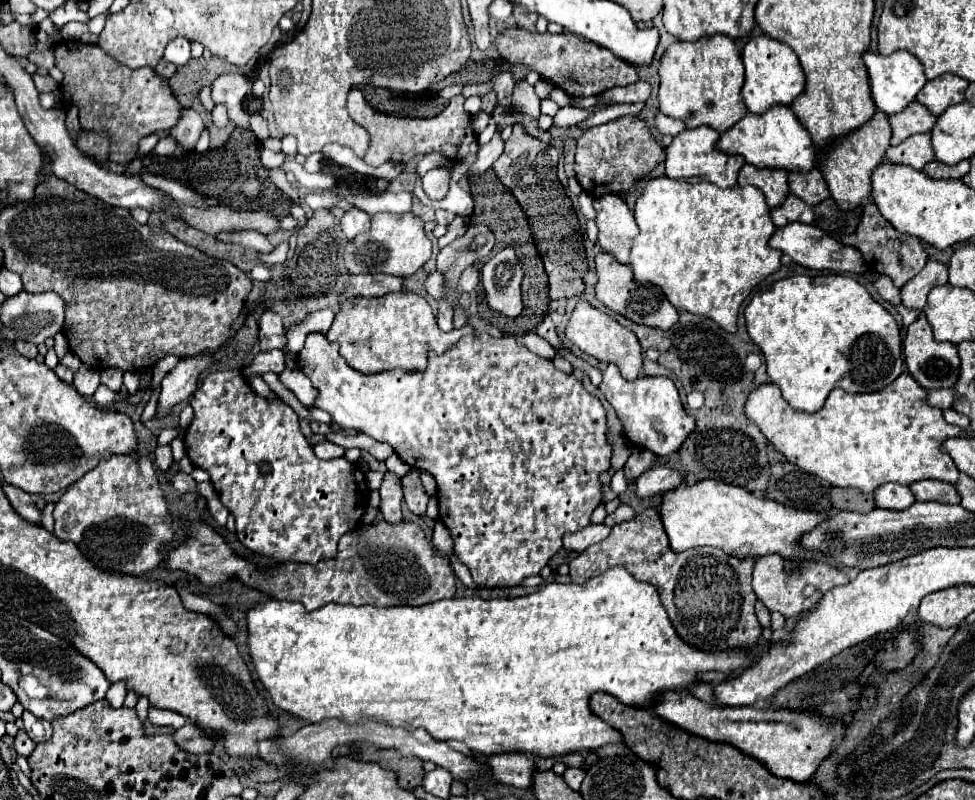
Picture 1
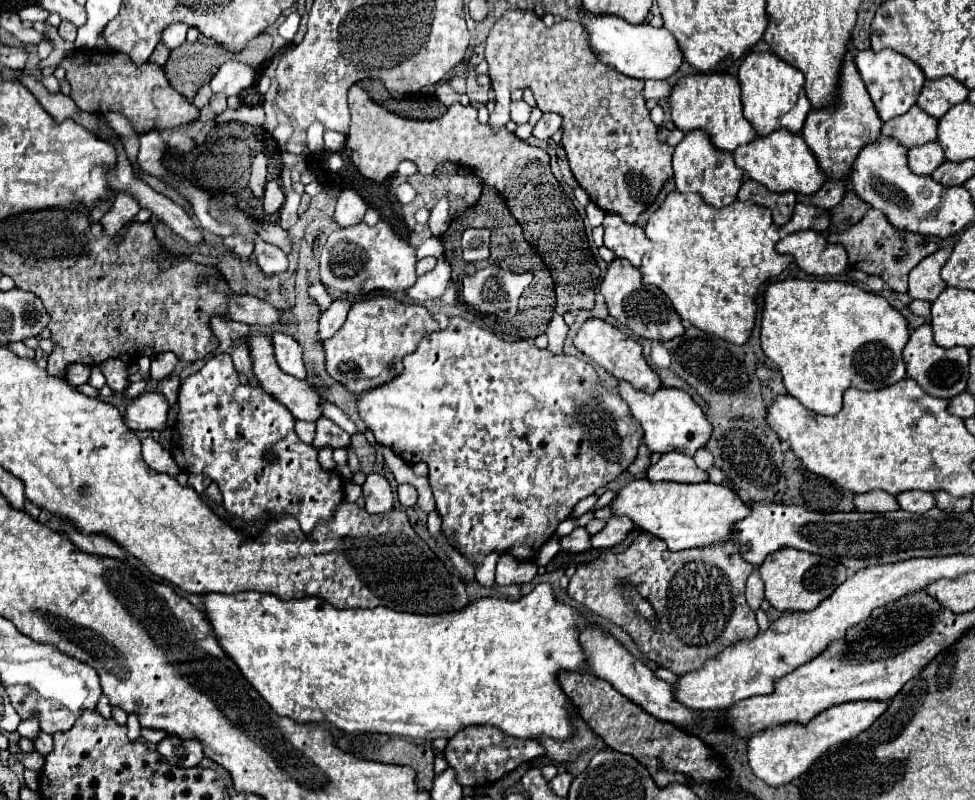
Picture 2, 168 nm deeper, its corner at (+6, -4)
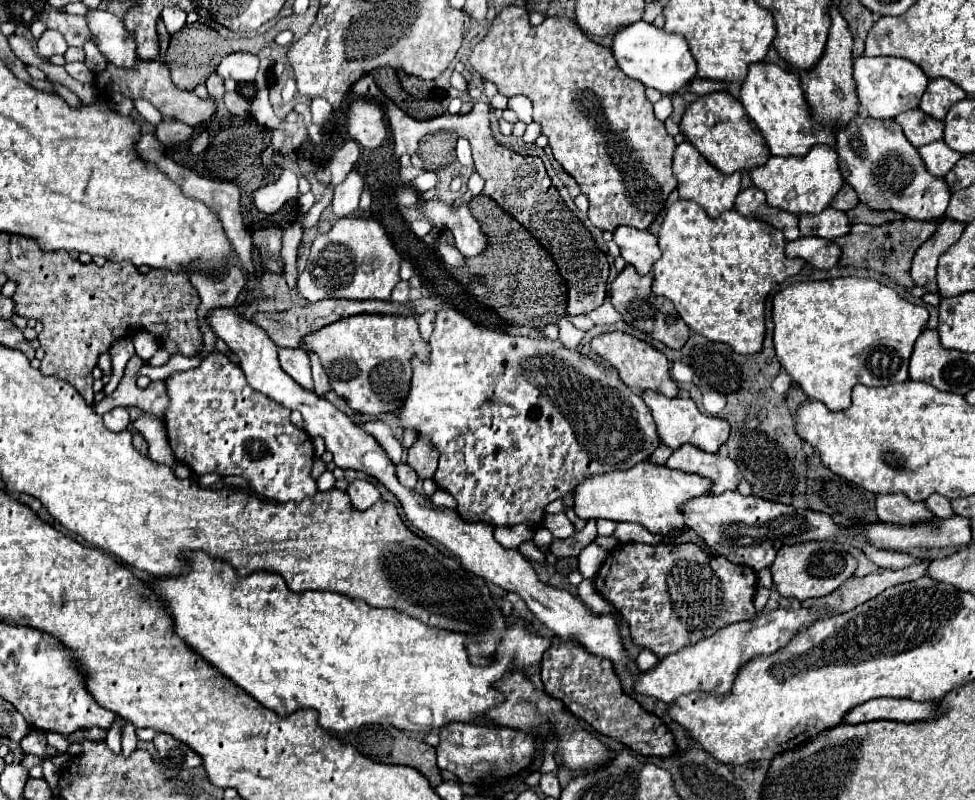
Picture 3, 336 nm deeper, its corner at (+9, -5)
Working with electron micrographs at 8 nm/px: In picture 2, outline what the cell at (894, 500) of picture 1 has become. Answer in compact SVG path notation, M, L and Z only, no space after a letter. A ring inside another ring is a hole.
M912 490L912 492L902 492L896 496L900 510L906 512L926 512L934 506L934 498L930 492L920 492L920 490Z

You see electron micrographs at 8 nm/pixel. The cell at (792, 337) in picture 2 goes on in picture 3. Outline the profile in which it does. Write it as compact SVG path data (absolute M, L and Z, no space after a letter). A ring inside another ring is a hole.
M839 277L829 281L795 283L773 297L775 349L783 369L807 393L807 397L825 403L831 411L843 411L851 405L851 389L857 383L883 387L909 379L909 359L915 339L929 321L929 311L899 297L891 287L865 277Z

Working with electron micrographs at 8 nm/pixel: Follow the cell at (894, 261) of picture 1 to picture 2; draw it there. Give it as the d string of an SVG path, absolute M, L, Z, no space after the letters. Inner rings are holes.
M870 208L864 218L854 224L850 230L842 232L836 236L836 242L842 244L848 252L848 262L850 266L872 274L872 276L880 276L894 292L906 292L908 288L908 274L910 270L922 262L926 256L934 254L938 250L938 244L934 240L926 240L920 234L912 234L912 232L900 232L896 228L892 228L886 220L886 216L880 210Z

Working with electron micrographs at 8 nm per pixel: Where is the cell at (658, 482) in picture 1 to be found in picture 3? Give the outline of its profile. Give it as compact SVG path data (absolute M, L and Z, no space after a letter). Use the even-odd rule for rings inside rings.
M685 445L673 451L667 461L667 467L685 473L697 473L701 477L711 479L713 491L717 493L735 491L739 485L739 467L735 465L735 461L731 461L729 457L699 451L693 445Z

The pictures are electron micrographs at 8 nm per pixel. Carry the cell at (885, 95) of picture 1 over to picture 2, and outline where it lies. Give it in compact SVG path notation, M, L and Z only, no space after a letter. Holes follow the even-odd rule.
M864 50L864 52L854 54L854 64L856 64L860 78L884 122L890 118L902 116L904 112L908 112L908 108L912 104L916 104L916 98L918 98L920 88L926 78L924 78L922 70L910 58L906 58L894 50L882 50L882 52Z

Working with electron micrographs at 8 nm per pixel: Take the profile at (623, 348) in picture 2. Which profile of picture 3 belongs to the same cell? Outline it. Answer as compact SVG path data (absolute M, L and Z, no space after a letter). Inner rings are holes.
M613 331L613 333L603 333L603 335L595 337L591 341L591 349L605 363L609 363L611 367L615 367L619 371L619 377L621 377L621 381L627 387L631 387L635 391L647 391L647 389L651 389L651 391L657 391L657 393L661 393L665 397L677 397L679 395L679 385L669 375L669 363L667 363L665 353L657 351L649 343L639 341L637 337L631 337L627 333Z

